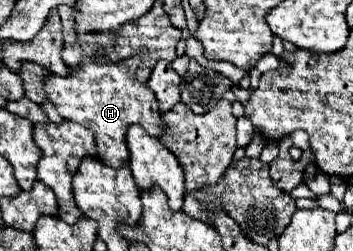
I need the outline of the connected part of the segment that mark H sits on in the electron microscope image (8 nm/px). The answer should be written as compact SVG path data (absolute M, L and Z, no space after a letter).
M139 58L121 60L117 64L107 62L93 62L85 60L81 62L81 68L77 72L69 72L65 78L61 76L47 76L45 80L45 92L57 112L65 120L73 120L83 124L95 134L95 142L99 148L99 160L113 168L123 168L129 162L129 150L127 150L127 128L131 124L139 124L145 128L145 132L153 138L163 136L165 124L161 120L159 104L145 84L137 82L135 72L139 68Z

